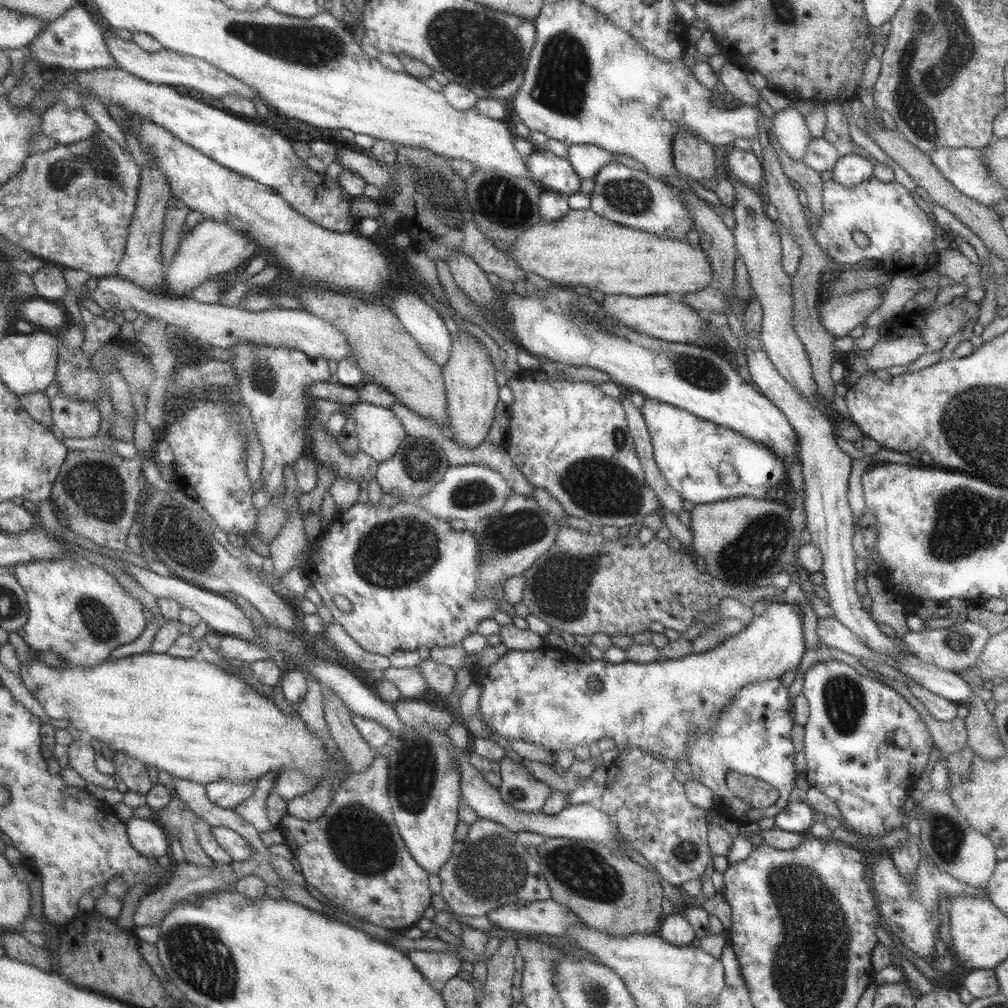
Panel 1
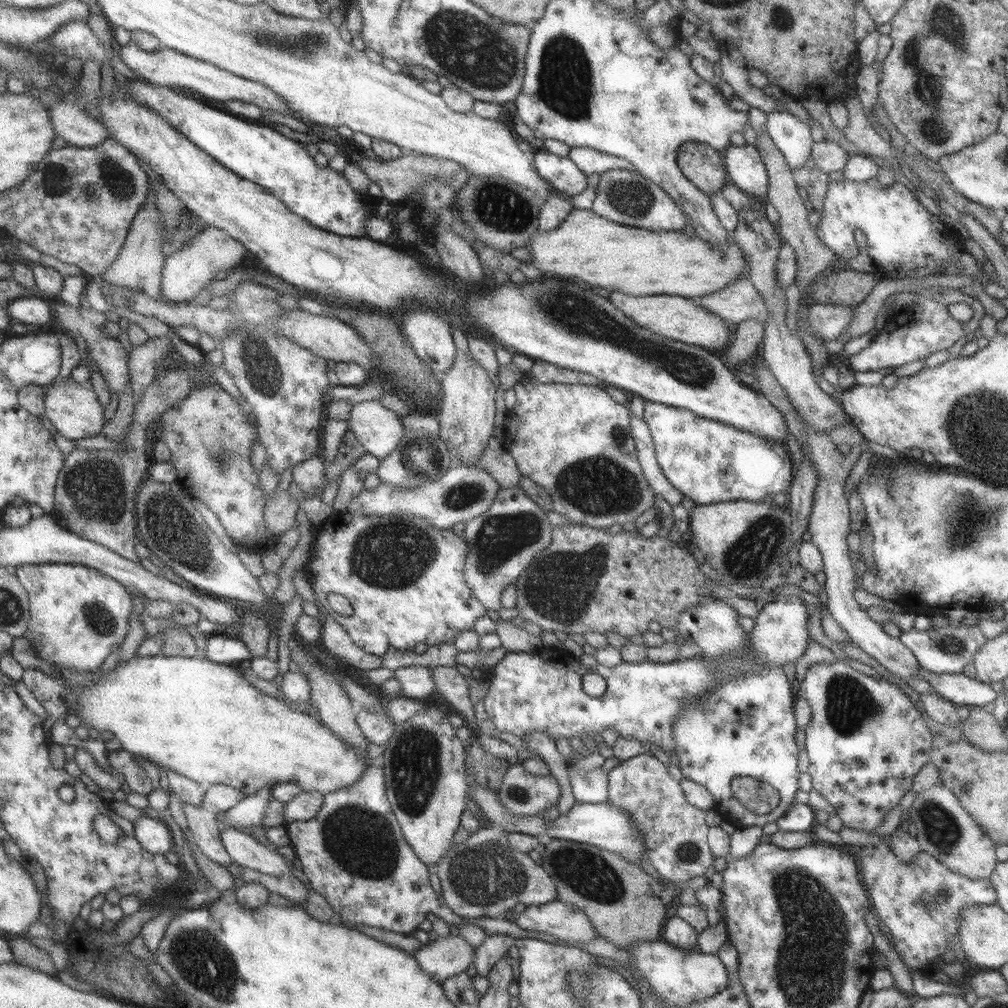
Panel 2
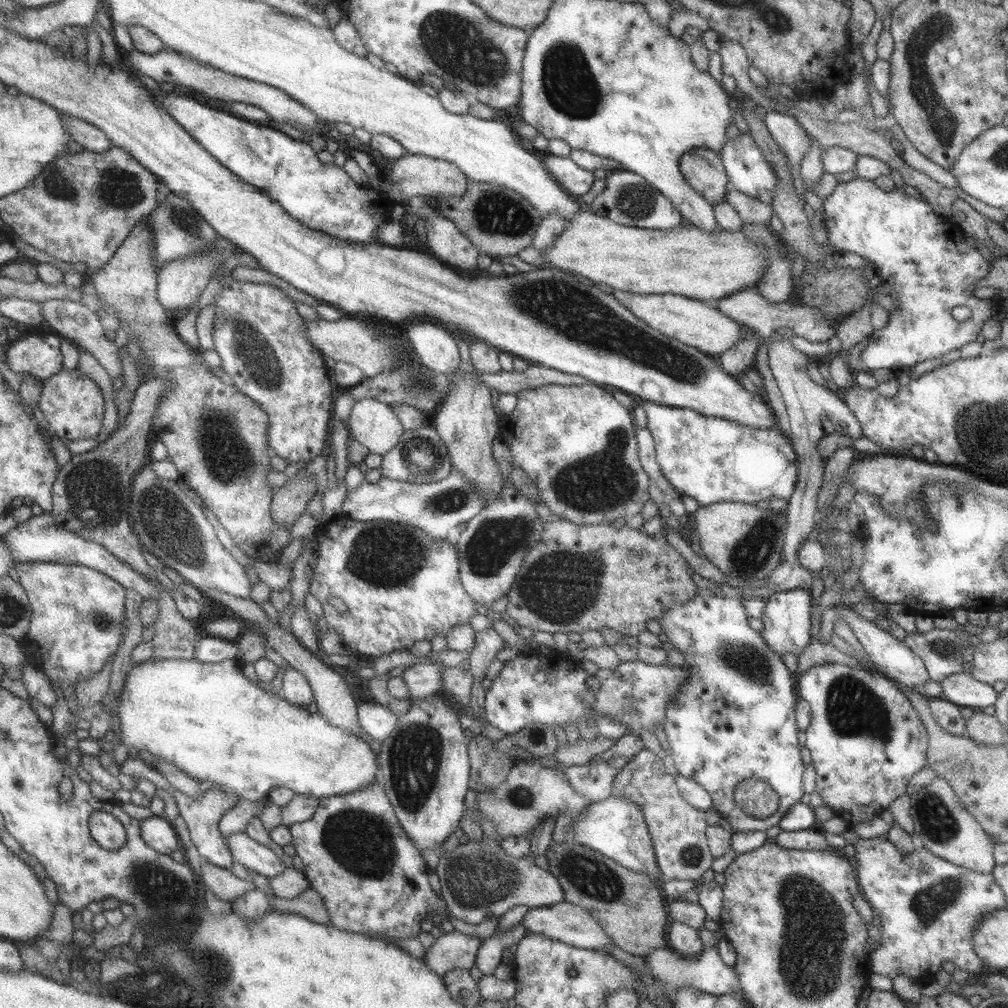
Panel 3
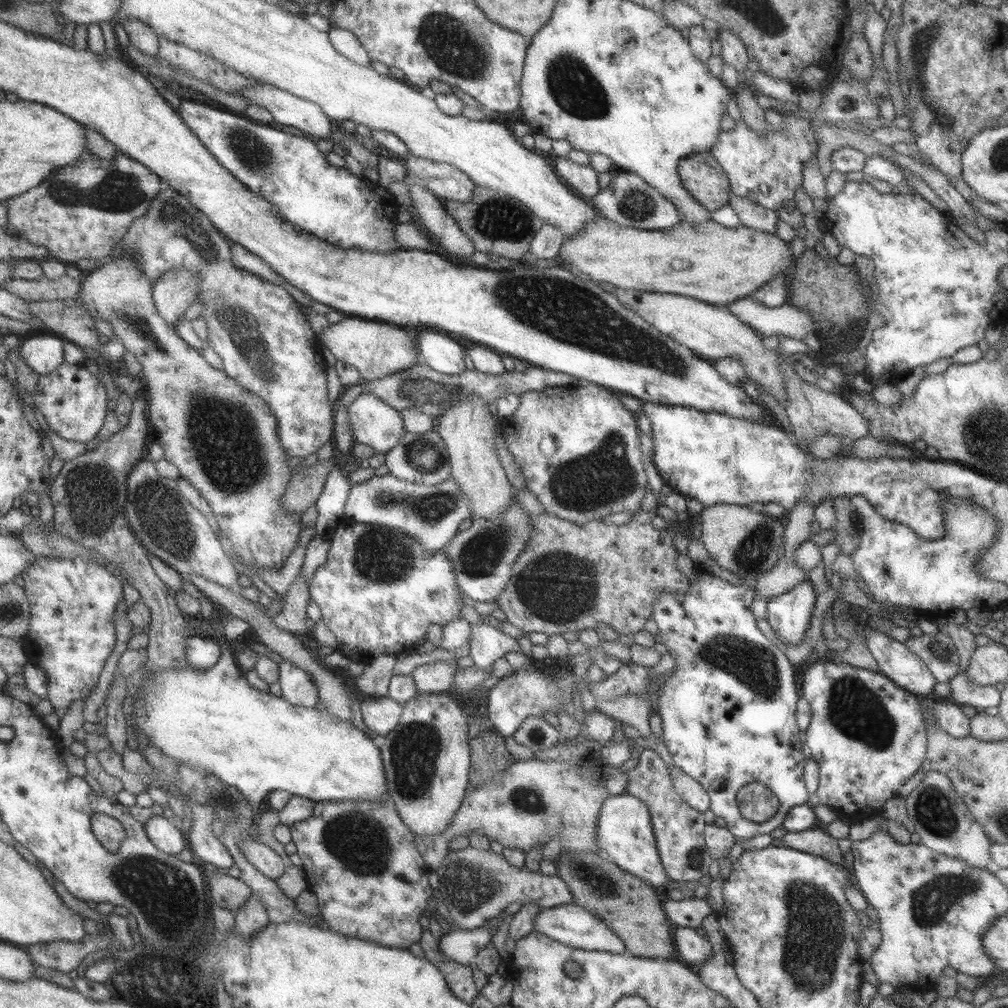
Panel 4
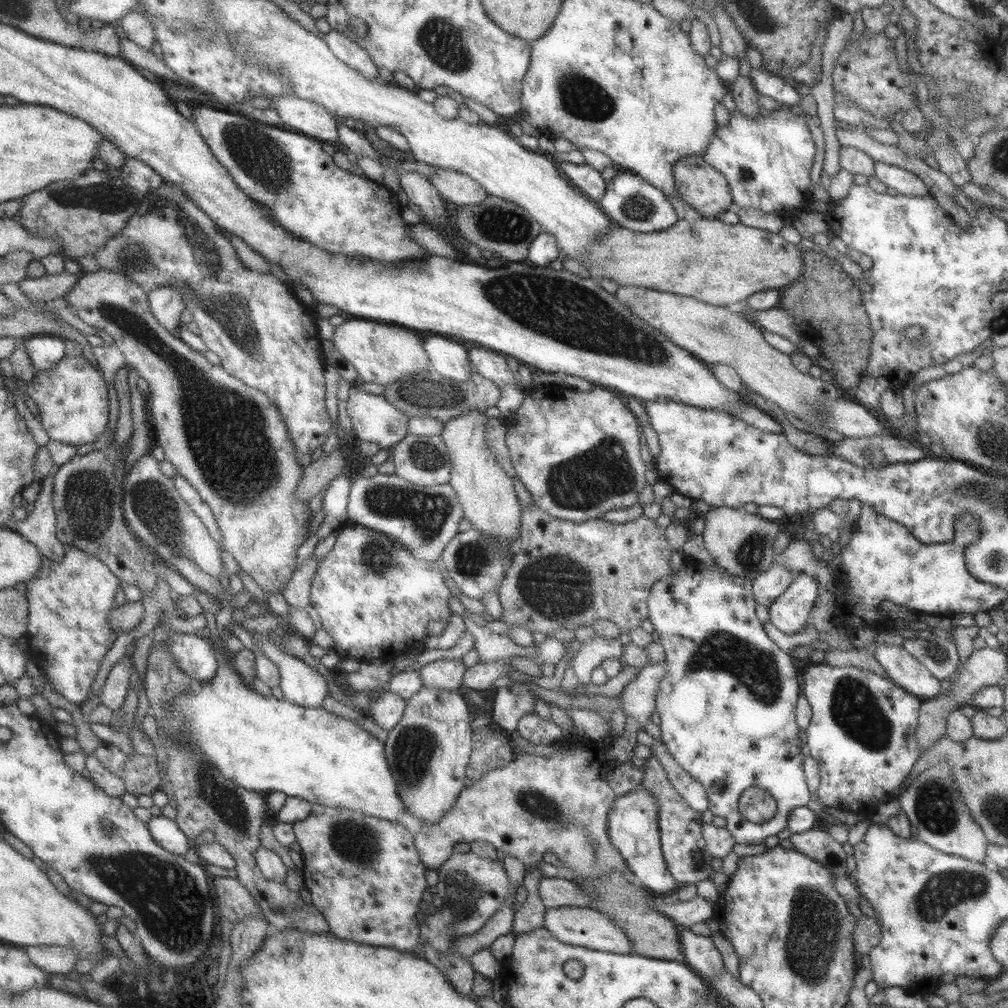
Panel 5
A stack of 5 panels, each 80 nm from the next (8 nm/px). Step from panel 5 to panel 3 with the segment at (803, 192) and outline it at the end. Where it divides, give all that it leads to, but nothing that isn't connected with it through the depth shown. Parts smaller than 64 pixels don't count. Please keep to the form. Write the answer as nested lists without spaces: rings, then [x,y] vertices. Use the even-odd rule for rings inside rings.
[[[741,132],[740,136],[735,140],[726,138],[718,154],[729,180],[730,188],[735,188],[747,196],[759,199],[765,204],[770,204],[772,192],[776,185],[776,178],[768,162],[765,162],[761,151],[756,147],[756,143],[752,140],[749,133],[743,134]]]

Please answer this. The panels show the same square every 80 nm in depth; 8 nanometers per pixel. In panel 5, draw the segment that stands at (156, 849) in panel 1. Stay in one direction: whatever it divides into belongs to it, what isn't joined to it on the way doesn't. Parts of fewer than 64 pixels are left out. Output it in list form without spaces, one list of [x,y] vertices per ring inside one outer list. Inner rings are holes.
[[[152,816],[146,822],[151,839],[163,850],[171,854],[183,856],[192,846],[192,841],[177,827],[174,819],[161,816]]]

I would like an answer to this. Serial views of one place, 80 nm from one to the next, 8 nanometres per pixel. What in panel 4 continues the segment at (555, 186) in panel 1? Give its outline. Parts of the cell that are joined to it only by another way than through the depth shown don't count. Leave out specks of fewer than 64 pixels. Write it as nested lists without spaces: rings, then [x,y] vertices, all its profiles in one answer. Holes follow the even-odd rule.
[[[554,157],[551,165],[556,176],[582,198],[590,201],[600,193],[599,185],[597,185],[597,172],[589,165],[575,164],[567,157]]]

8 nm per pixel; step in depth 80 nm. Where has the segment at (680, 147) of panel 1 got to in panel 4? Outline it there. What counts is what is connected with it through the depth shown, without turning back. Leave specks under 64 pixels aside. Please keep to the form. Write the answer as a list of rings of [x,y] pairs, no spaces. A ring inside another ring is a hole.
[[[710,151],[694,152],[679,160],[677,172],[683,186],[711,212],[728,204],[728,178]]]

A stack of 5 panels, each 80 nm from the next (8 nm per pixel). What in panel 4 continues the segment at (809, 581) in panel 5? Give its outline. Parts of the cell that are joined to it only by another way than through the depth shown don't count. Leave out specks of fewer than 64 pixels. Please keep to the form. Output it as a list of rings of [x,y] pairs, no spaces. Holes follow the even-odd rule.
[[[808,578],[791,590],[766,599],[767,621],[780,647],[802,643],[810,626],[815,599],[816,594]]]

